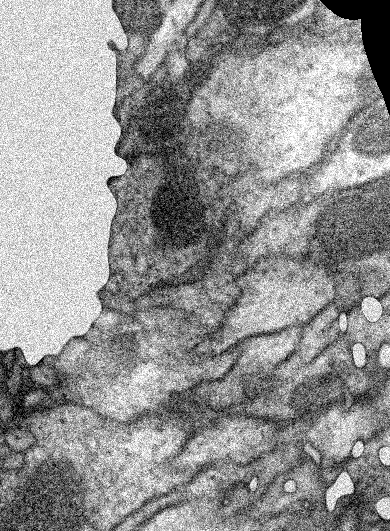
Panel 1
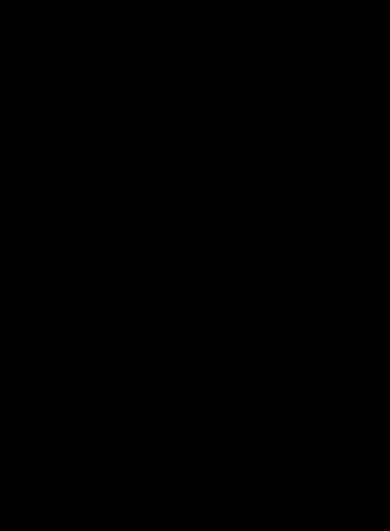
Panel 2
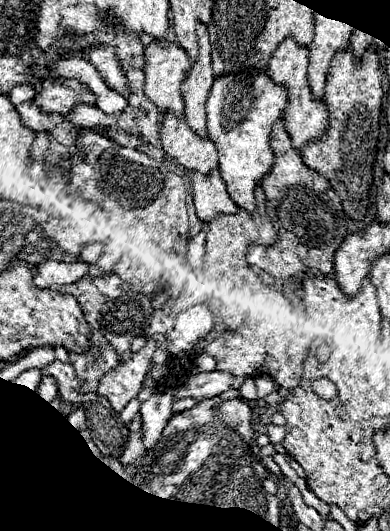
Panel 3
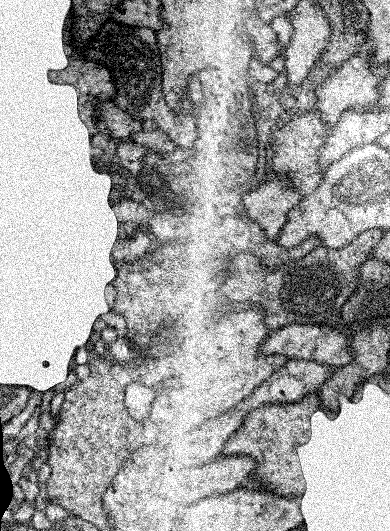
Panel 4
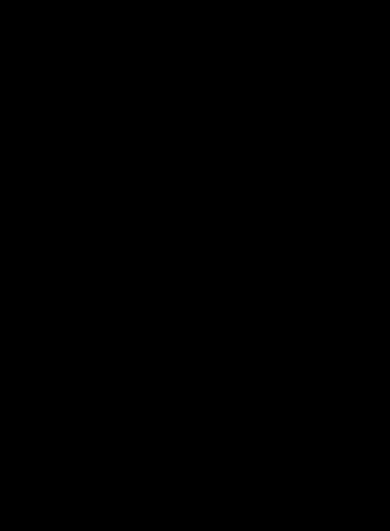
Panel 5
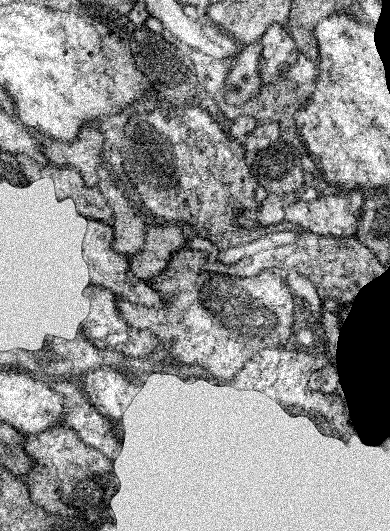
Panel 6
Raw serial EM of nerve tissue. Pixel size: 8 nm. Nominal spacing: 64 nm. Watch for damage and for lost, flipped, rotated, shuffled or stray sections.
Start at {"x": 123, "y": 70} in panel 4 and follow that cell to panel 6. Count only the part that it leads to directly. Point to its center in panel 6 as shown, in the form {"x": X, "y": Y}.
{"x": 246, "y": 14}

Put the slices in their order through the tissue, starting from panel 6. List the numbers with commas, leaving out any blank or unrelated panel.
6, 1, 3, 4

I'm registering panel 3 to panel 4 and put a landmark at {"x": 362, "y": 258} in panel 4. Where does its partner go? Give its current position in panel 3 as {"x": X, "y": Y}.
{"x": 298, "y": 141}

